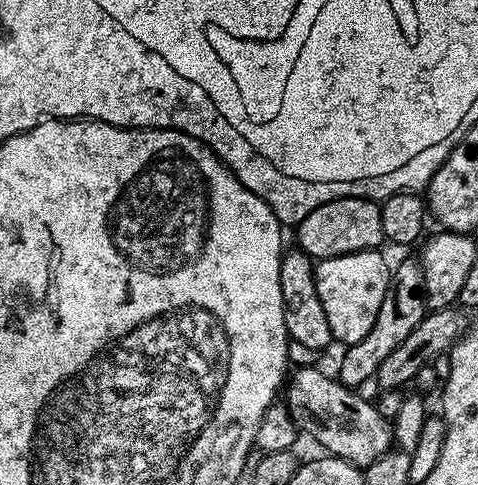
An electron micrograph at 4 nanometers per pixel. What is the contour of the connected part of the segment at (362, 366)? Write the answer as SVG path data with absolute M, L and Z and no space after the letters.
M416 259L404 261L397 269L395 266L391 270L386 299L382 299L382 307L378 307L378 319L374 319L374 327L370 327L366 339L343 350L339 381L349 387L361 387L360 385L366 384L367 381L369 384L375 378L378 367L382 367L386 355L390 355L390 351L394 351L394 347L398 347L398 343L402 343L402 339L406 339L406 335L410 335L410 331L414 331L414 327L422 323L425 312L424 273L420 269L420 262Z

